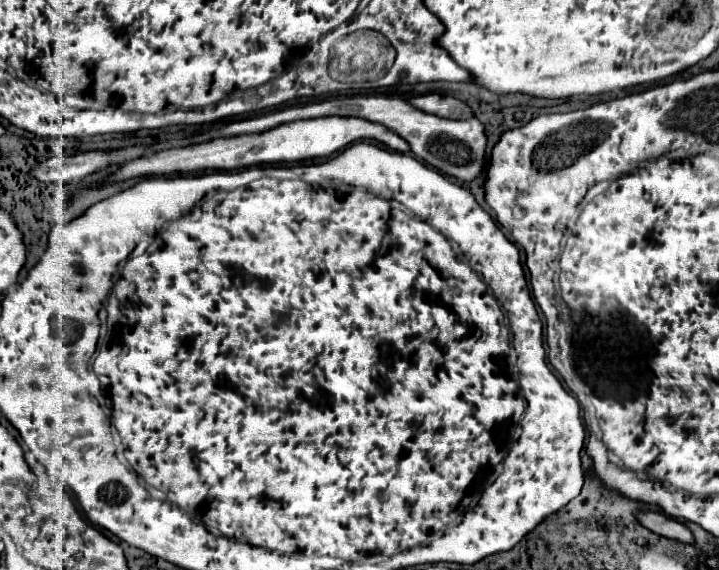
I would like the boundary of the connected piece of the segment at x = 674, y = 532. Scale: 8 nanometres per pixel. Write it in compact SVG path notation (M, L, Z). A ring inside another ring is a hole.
M640 513L638 519L642 521L644 527L648 527L650 531L662 535L662 537L668 537L668 539L676 539L676 541L682 541L682 543L688 543L688 545L694 545L694 535L690 533L690 529L680 523L680 521L674 521L666 515L658 515L658 513Z

